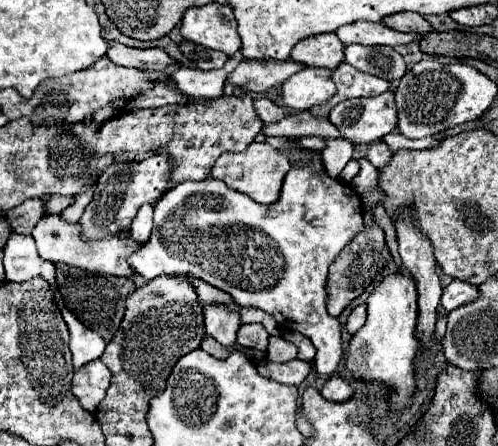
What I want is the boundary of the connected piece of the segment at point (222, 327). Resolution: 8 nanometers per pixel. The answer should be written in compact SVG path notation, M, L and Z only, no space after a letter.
M207 306L205 308L205 332L223 346L237 344L235 334L241 326L239 314L231 306Z

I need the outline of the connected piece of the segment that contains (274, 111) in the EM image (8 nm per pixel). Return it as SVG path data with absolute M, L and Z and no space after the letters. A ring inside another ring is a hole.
M261 98L261 100L255 100L255 110L259 114L259 118L267 124L267 122L273 122L273 120L279 120L281 116L287 114L285 108L277 106L275 102L267 100L267 98Z

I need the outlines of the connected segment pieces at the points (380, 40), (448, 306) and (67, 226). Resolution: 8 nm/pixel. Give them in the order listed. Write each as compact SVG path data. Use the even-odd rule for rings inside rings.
M353 22L347 26L341 26L337 32L339 40L347 44L367 44L367 46L377 46L377 44L387 44L387 46L397 46L397 44L409 44L415 40L415 34L411 32L395 32L387 28L381 22Z
M453 280L445 290L443 290L443 296L441 296L441 304L447 312L467 304L467 302L473 302L479 298L479 288L473 286L473 284L467 284L467 282L461 282L461 280Z
M61 214L55 216L43 216L35 228L33 228L33 238L37 244L37 250L41 254L43 260L49 262L63 262L75 268L83 268L89 272L99 272L99 274L113 274L113 276L121 276L121 278L129 278L129 280L139 280L135 270L131 268L131 264L127 262L131 254L139 252L143 248L143 244L135 242L129 234L129 230L119 230L117 234L107 234L101 240L83 240L81 238L81 224L75 222L65 222Z

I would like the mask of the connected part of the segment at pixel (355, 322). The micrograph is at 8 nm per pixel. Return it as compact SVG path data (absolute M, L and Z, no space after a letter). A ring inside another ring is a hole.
M365 304L353 308L353 312L351 312L349 318L347 318L345 330L347 330L349 334L355 334L355 332L365 324L365 318L367 318L367 308L365 308Z

